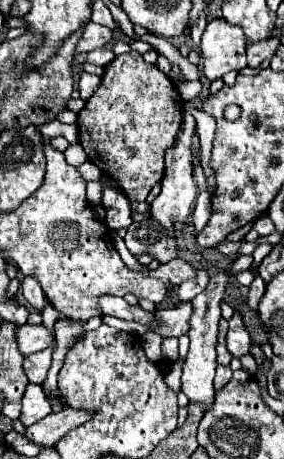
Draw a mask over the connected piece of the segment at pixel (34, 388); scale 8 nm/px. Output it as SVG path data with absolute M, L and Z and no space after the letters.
M30 383L26 387L24 397L22 397L22 413L20 413L22 425L24 427L30 427L36 421L44 419L48 413L52 413L52 407L50 407L48 397L44 395L44 391L42 391L40 385L32 385Z

